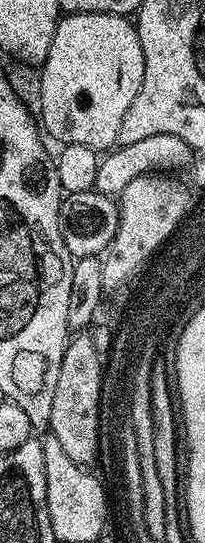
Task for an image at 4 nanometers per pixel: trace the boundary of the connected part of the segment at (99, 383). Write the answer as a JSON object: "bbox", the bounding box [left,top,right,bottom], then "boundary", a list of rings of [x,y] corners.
{"bbox":[49,332,105,467],"boundary":[[[79,332],[68,337],[67,347],[61,356],[61,372],[57,375],[57,389],[53,392],[53,404],[49,407],[49,427],[54,445],[69,455],[73,464],[90,467],[99,456],[99,397],[103,391],[103,367],[105,358],[98,354],[90,333]]]}

